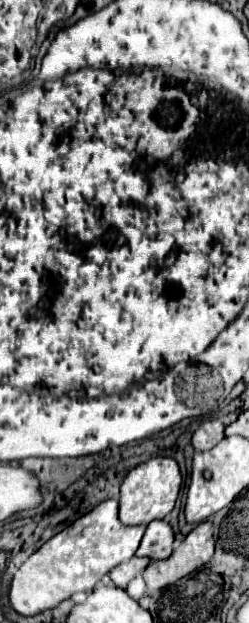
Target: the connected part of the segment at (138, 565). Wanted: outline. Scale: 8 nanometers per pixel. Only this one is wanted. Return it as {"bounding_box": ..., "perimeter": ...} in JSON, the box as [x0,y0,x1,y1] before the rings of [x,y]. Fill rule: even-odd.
{"bounding_box":[108,557,148,587],"perimeter":[[[132,557],[132,559],[128,559],[126,563],[120,563],[120,565],[116,565],[108,575],[110,575],[110,579],[114,581],[114,585],[116,587],[126,587],[128,585],[128,581],[130,579],[134,579],[138,573],[142,573],[144,569],[146,569],[146,565],[148,565],[148,557],[144,557],[144,559],[140,559],[140,557]]]}

